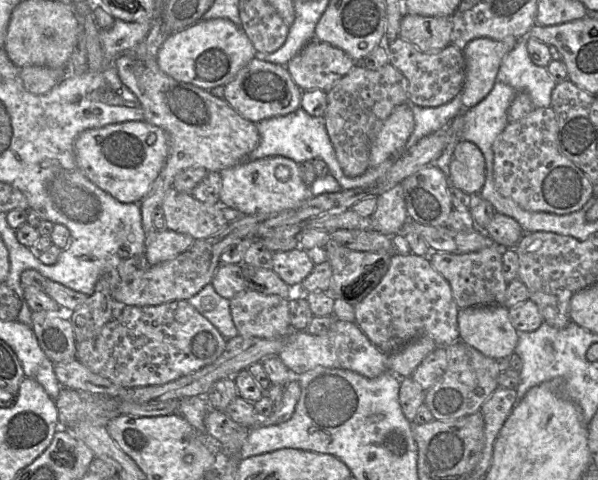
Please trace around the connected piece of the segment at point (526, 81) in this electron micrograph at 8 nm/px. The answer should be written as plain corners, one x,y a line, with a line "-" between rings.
525,39
519,40
503,58
496,81
509,85
516,92
527,93
534,108
551,106
551,95
556,82
546,67
537,66
531,61

